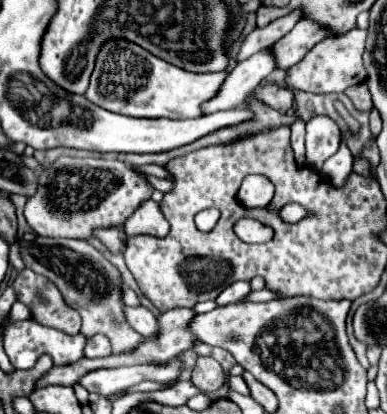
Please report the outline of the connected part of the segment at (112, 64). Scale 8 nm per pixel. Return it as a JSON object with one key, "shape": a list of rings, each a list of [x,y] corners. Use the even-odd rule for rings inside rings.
{"shape":[[[111,40],[97,56],[85,96],[109,112],[135,118],[199,118],[203,116],[201,104],[219,92],[227,74],[227,70],[211,74],[187,72],[155,58],[137,44],[127,40]]]}

